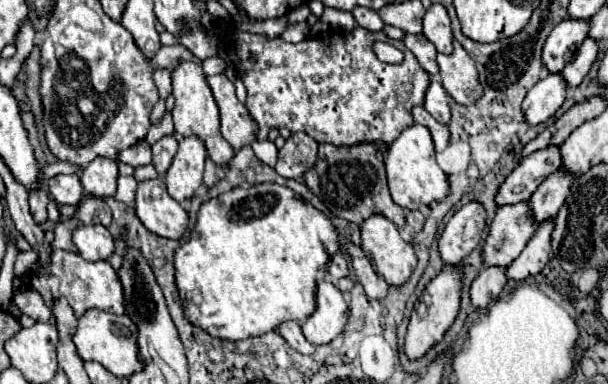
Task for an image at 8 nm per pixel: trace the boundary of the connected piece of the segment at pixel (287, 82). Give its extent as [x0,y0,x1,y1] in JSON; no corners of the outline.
[226,25,430,145]

